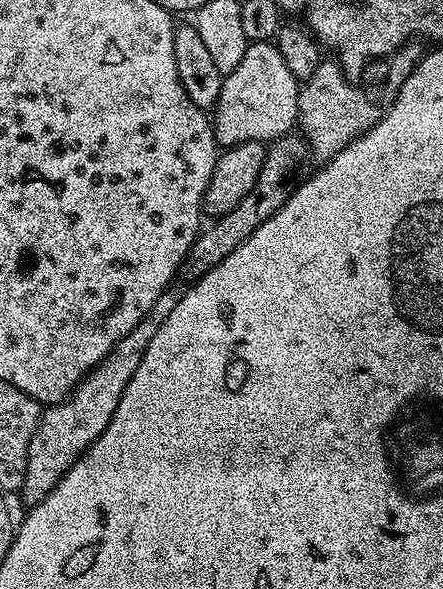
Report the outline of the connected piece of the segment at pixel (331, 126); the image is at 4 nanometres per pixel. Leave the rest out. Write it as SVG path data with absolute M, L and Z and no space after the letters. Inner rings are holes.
M406 42L388 57L389 69L385 72L385 81L378 88L365 89L352 84L349 81L352 79L336 59L325 58L319 66L315 66L315 74L311 74L311 78L300 85L297 93L297 114L300 131L308 140L318 163L322 164L333 158L368 128L373 128L379 118L383 118L383 114L399 94L403 82L407 82L413 67L422 58L423 48L417 44L420 43Z

